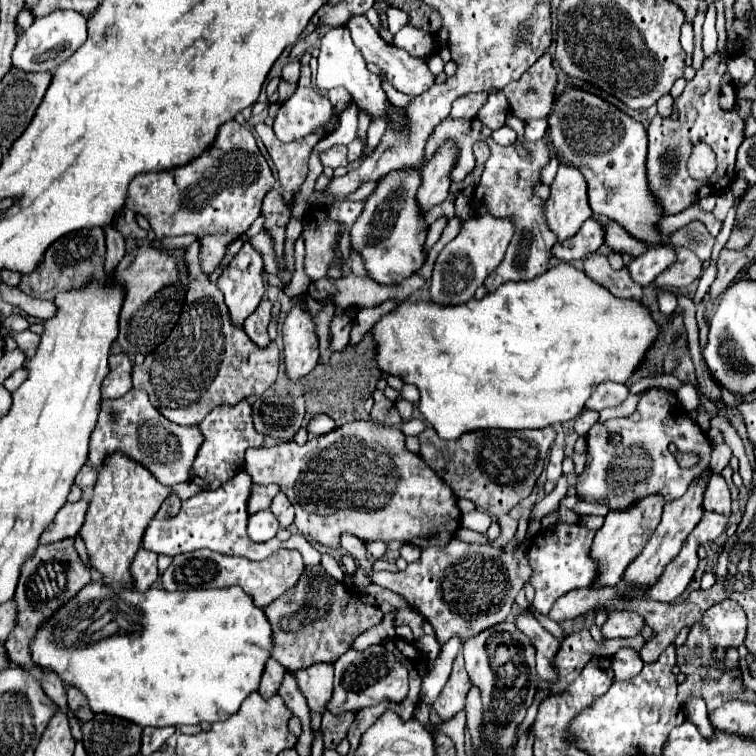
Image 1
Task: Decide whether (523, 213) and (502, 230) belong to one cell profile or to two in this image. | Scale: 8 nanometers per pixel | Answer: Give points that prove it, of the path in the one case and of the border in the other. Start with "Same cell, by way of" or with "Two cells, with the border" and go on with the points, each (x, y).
Two cells, with the border (478, 214), (488, 213), (512, 218), (515, 221), (515, 234), (508, 246), (504, 259), (486, 278), (484, 285)

